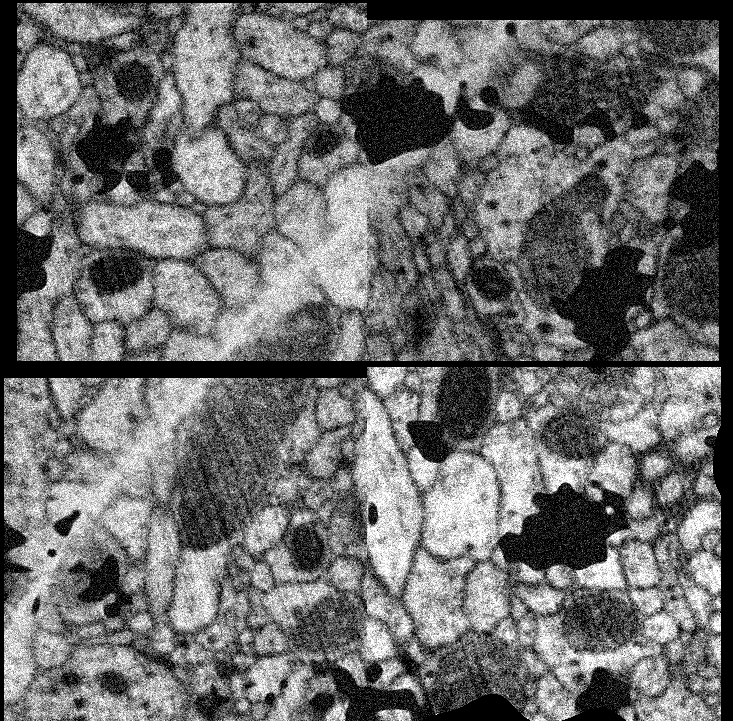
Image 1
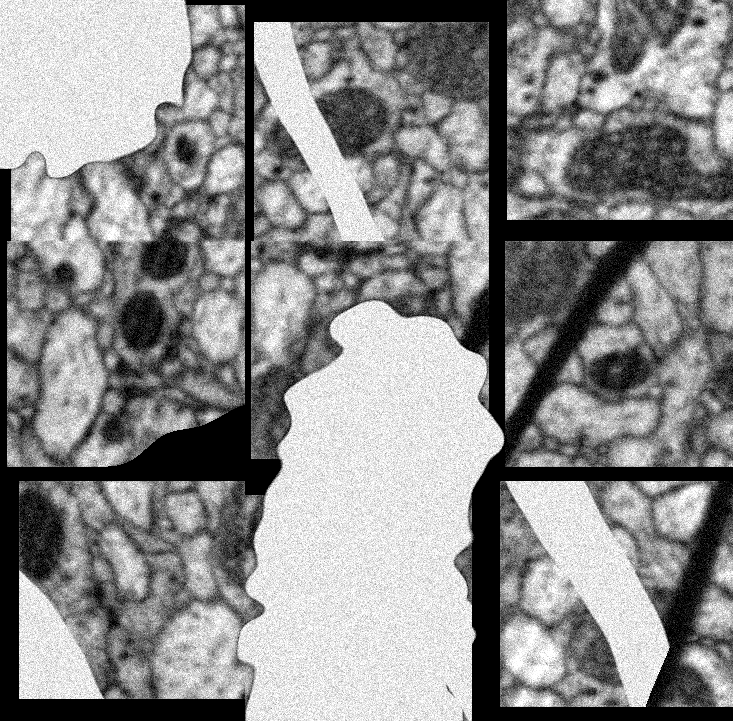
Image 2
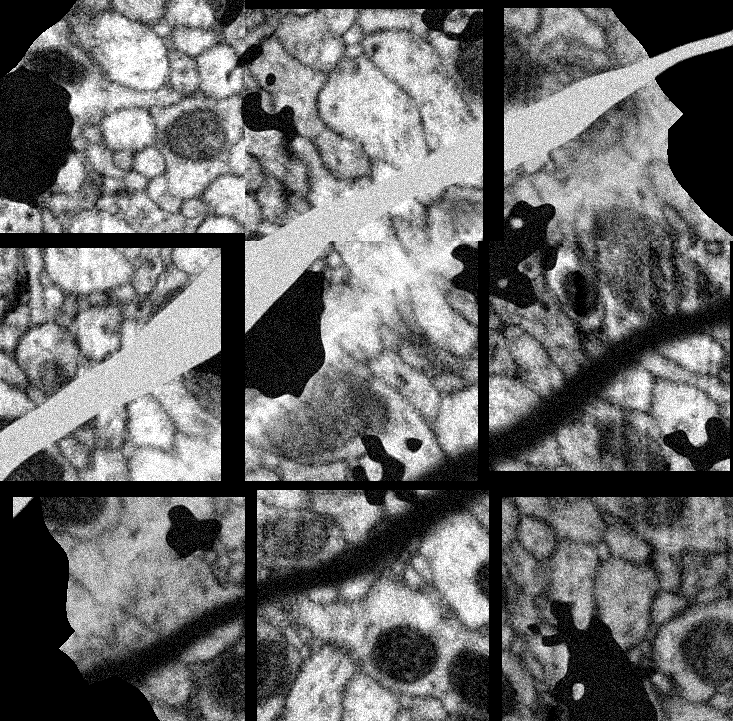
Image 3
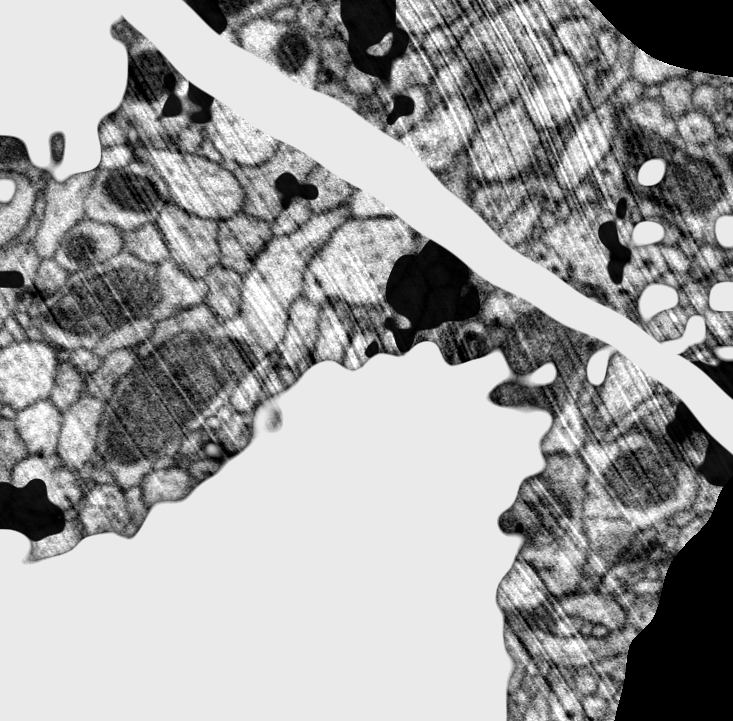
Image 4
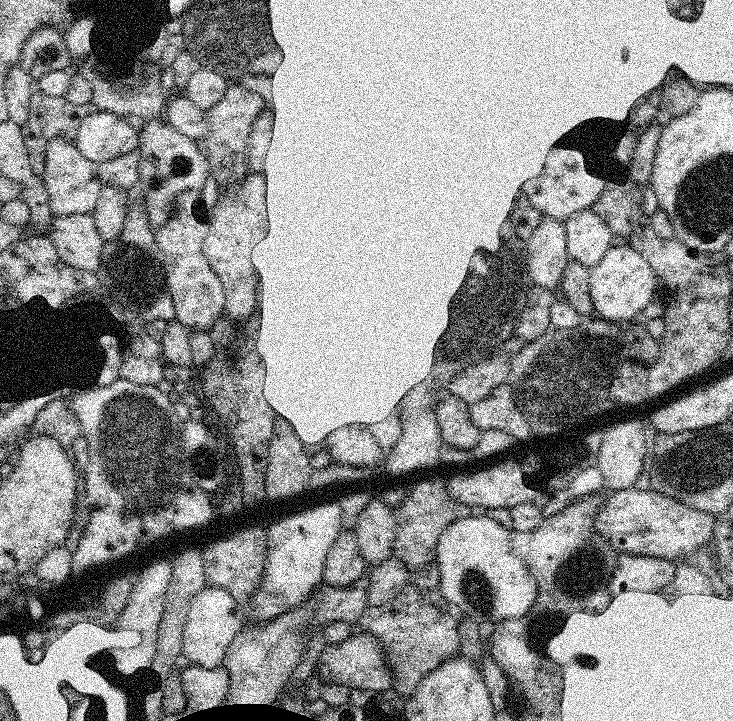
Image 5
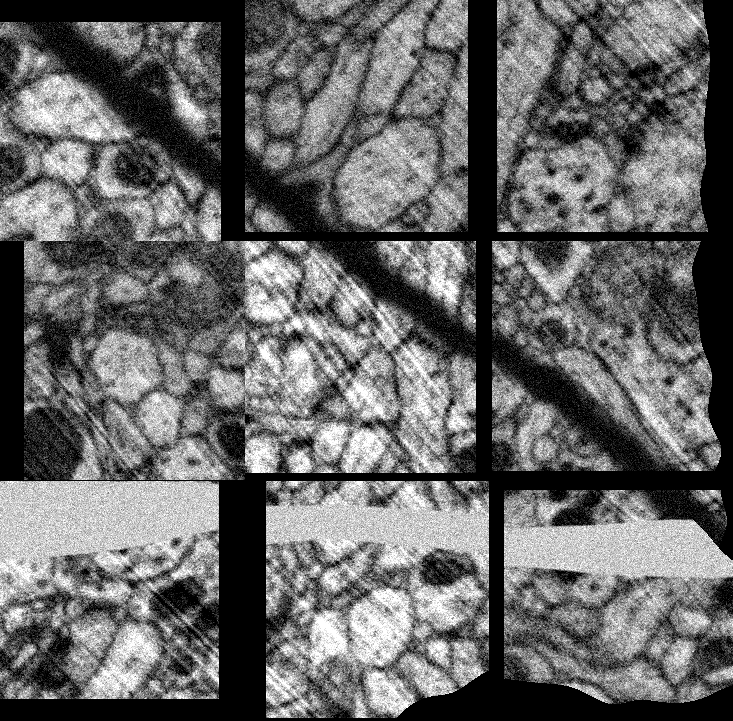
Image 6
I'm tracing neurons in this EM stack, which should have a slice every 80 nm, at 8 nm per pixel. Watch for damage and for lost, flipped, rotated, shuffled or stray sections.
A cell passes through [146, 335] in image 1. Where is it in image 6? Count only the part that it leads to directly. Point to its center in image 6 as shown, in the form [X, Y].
[169, 205]

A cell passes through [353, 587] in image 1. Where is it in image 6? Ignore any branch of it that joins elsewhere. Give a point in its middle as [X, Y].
[365, 448]

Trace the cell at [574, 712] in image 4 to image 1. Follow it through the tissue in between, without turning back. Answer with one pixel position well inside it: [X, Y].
[705, 569]

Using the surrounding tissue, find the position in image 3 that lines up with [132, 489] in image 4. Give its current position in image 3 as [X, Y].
[172, 269]

